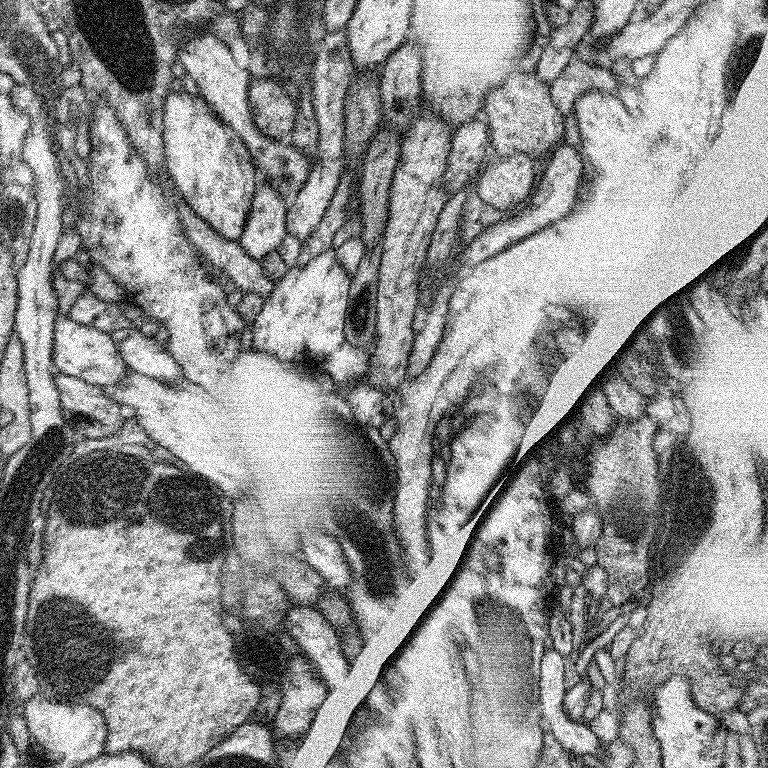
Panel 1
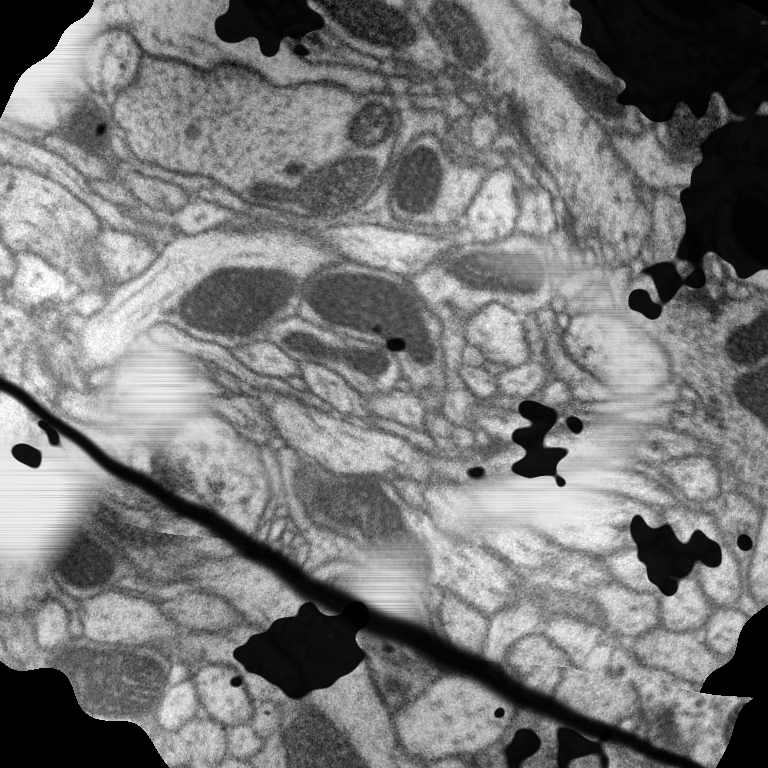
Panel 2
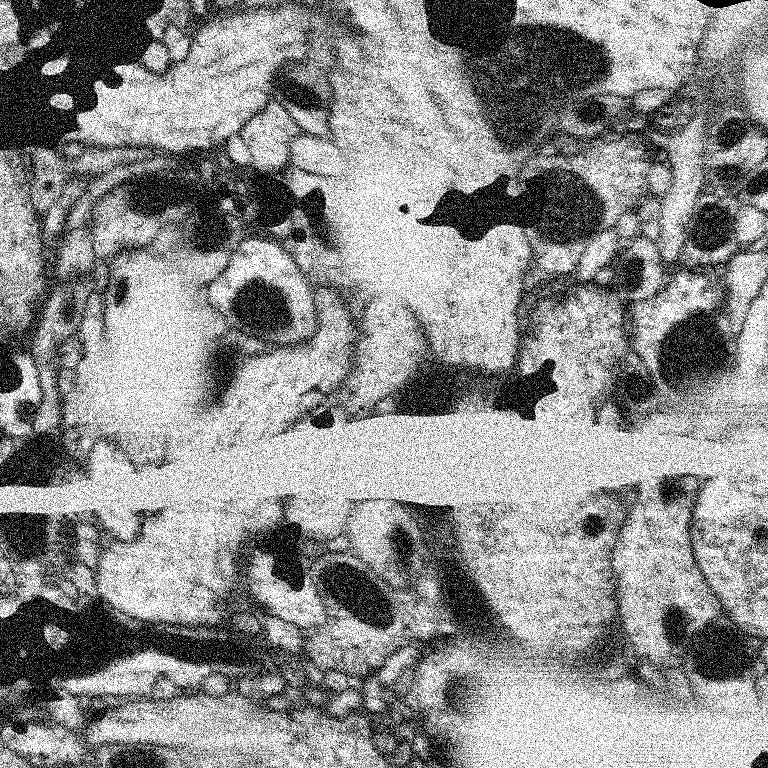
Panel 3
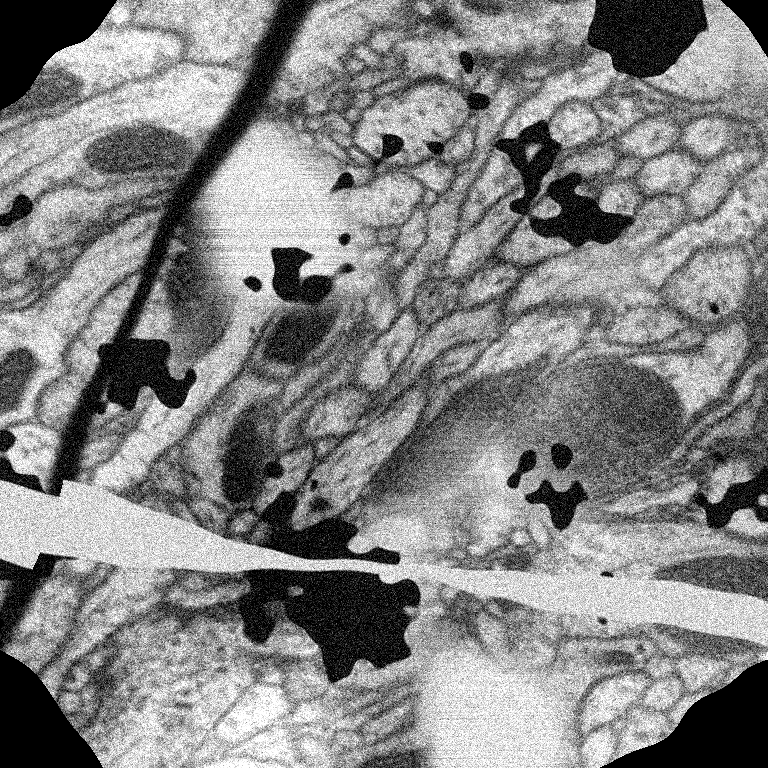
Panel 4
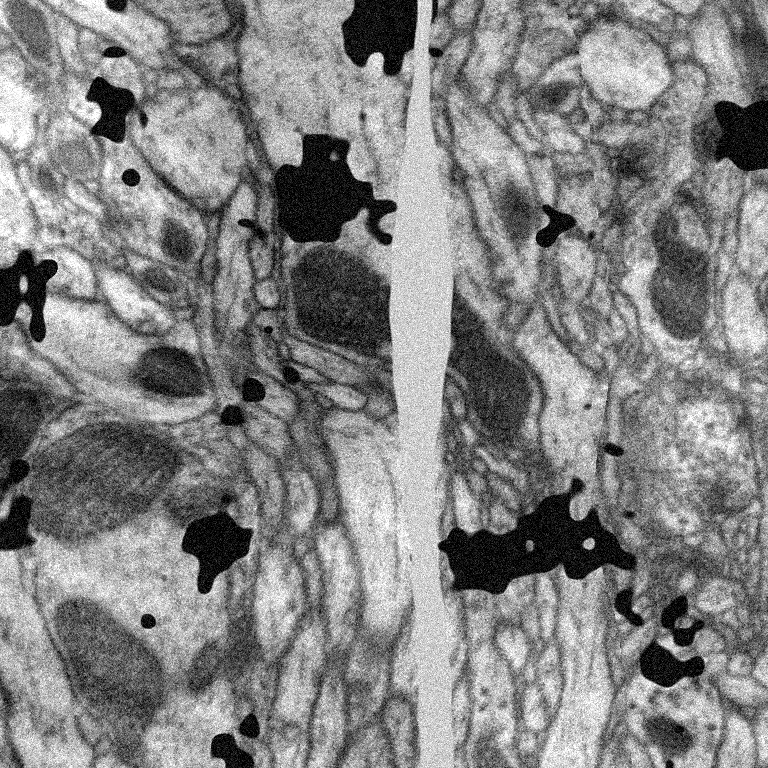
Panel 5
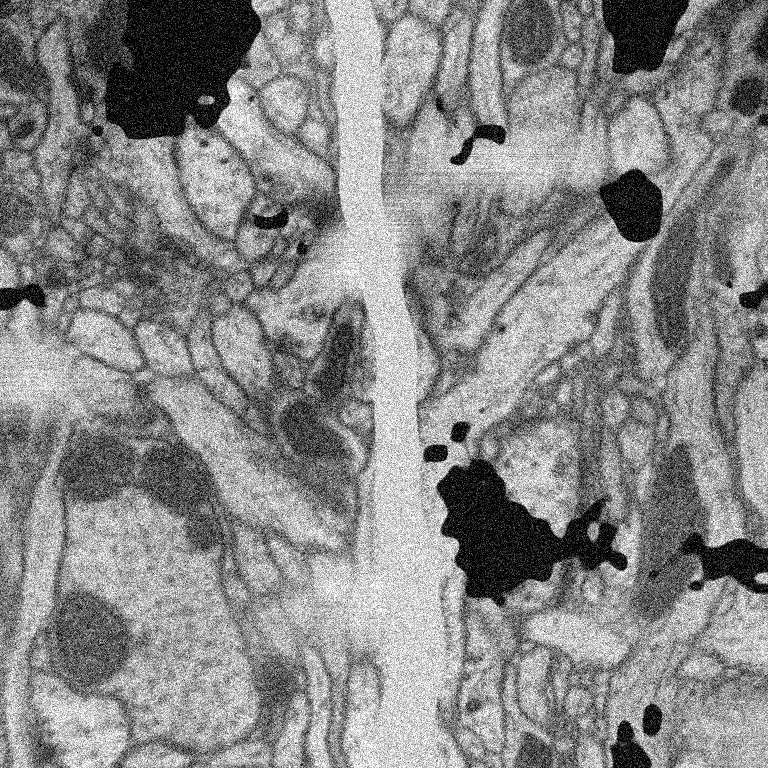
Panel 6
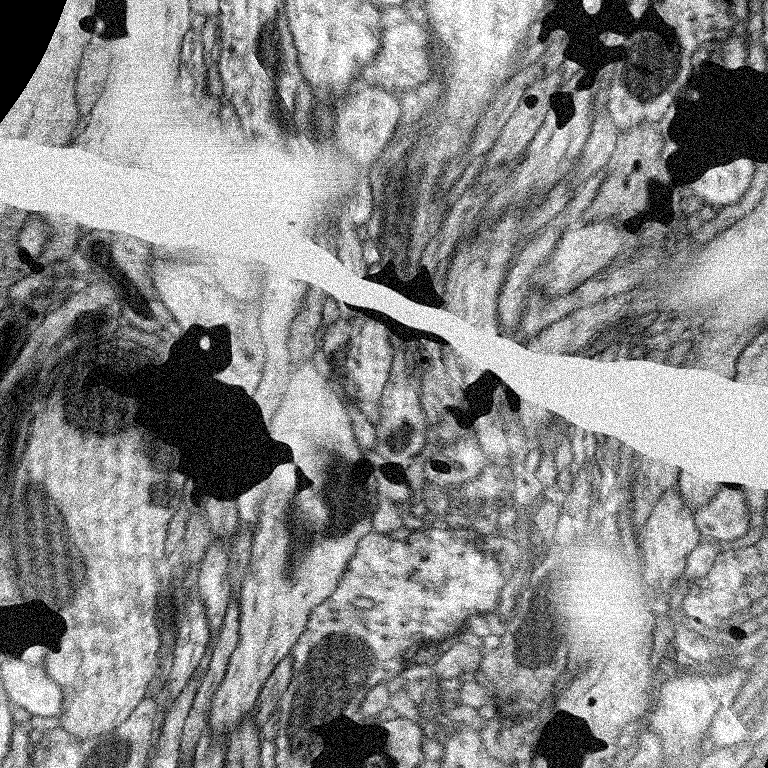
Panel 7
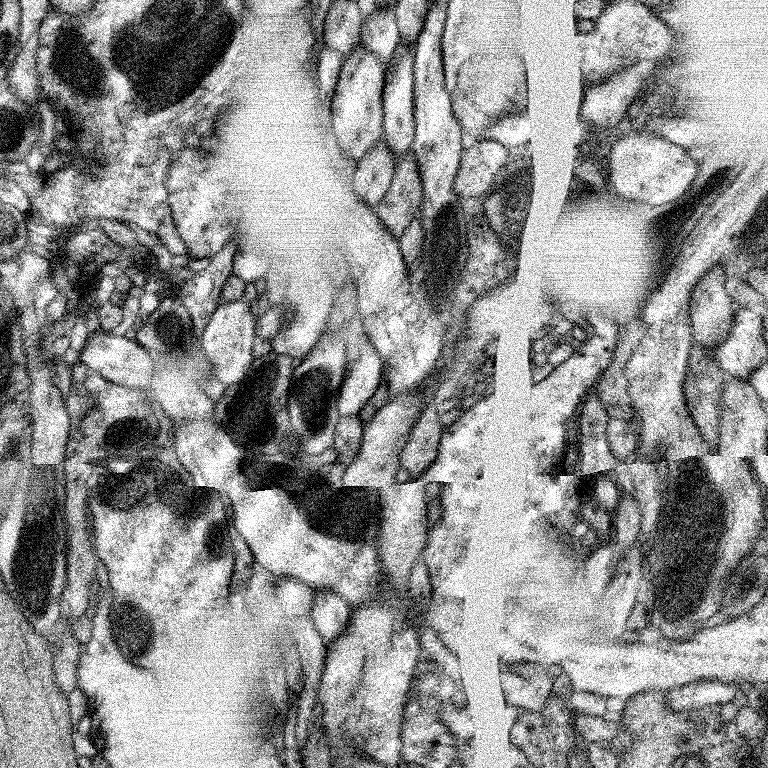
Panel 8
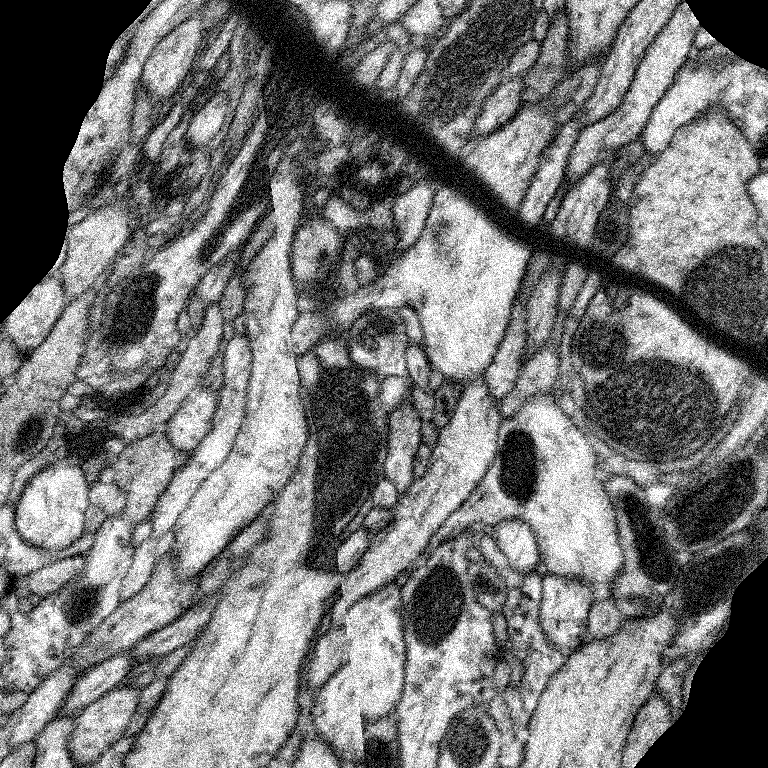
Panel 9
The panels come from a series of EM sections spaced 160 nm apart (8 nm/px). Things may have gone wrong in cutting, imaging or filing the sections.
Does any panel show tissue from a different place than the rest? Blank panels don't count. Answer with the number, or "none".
3

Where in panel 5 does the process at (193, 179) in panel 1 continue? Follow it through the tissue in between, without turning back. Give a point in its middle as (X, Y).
(194, 139)

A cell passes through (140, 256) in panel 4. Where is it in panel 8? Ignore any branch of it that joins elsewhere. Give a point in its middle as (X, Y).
(129, 717)

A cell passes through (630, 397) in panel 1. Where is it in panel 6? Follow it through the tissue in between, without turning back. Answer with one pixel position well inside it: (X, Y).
(635, 440)

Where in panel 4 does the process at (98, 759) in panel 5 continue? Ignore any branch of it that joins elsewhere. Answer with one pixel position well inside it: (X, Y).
(37, 451)

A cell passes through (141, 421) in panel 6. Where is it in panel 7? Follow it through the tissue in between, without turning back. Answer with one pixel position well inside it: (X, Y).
(116, 251)

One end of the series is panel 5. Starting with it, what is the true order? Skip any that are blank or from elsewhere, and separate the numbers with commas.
5, 9, 7, 1, 6, 8, 2, 4

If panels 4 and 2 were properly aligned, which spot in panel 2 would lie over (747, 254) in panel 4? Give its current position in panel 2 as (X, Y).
(649, 702)

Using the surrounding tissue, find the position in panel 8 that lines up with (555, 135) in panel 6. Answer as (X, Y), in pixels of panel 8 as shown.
(505, 132)

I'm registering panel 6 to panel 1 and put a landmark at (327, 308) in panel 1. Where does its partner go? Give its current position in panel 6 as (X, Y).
(314, 310)

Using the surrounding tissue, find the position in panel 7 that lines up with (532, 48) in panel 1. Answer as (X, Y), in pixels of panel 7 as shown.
(671, 82)

